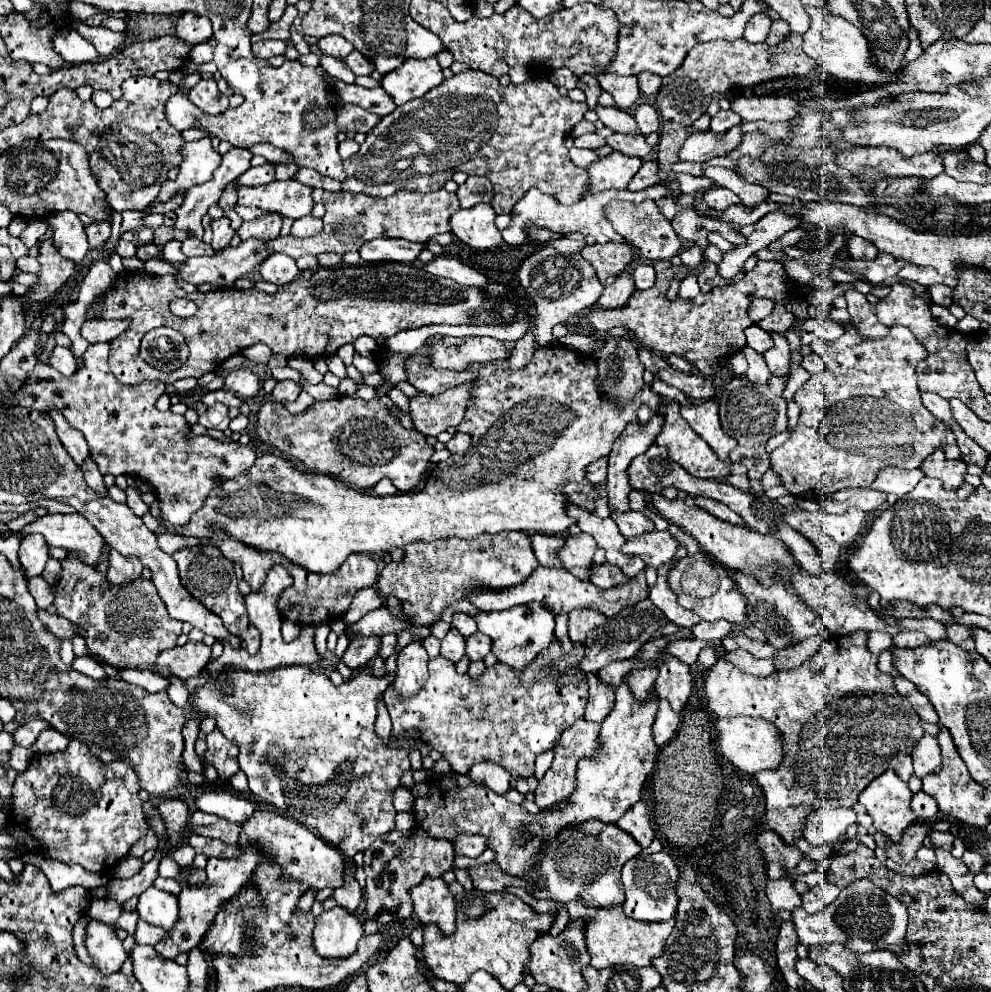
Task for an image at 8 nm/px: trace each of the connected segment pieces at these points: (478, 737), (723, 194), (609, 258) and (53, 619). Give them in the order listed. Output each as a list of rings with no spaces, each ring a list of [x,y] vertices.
[[[554,635],[552,643],[544,651],[540,651],[526,669],[516,671],[504,663],[496,663],[492,667],[486,667],[480,679],[474,679],[470,675],[458,675],[456,665],[444,657],[430,659],[430,679],[416,695],[400,697],[392,687],[388,687],[388,691],[384,693],[384,703],[392,719],[392,733],[402,735],[412,729],[422,731],[422,735],[426,735],[426,745],[440,751],[444,759],[452,763],[454,771],[462,775],[466,775],[474,763],[492,761],[500,763],[506,771],[510,771],[516,777],[532,777],[536,757],[558,743],[562,731],[566,727],[572,727],[584,715],[588,703],[586,677],[568,675],[568,671],[578,667],[578,663],[584,659],[584,645],[580,641],[572,643],[574,651],[564,653],[558,637]]]
[[[712,187],[704,193],[704,201],[712,207],[712,209],[728,209],[730,205],[738,205],[740,199],[738,195],[734,195],[730,189],[722,189],[722,187]]]
[[[594,243],[594,245],[588,245],[582,249],[582,257],[594,265],[598,279],[602,283],[606,283],[606,279],[612,273],[618,275],[624,271],[624,267],[628,263],[626,251],[630,251],[626,243],[606,243],[606,245]]]
[[[44,609],[38,611],[38,615],[40,615],[40,619],[46,623],[46,629],[48,629],[48,631],[54,631],[54,635],[58,635],[58,639],[70,639],[70,637],[78,635],[78,629],[80,629],[80,627],[74,625],[74,623],[70,623],[68,619],[58,617],[58,615],[50,615],[50,613],[46,613]]]

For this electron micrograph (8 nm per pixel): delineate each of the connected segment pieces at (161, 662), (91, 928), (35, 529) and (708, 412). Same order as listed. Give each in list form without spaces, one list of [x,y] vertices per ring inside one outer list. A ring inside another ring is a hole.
[[[188,641],[184,647],[166,649],[158,655],[156,663],[152,665],[154,673],[160,673],[160,667],[168,667],[170,673],[178,679],[188,679],[192,675],[198,675],[210,659],[210,647],[204,643]]]
[[[90,921],[86,927],[86,947],[94,965],[108,965],[108,975],[120,971],[126,961],[126,951],[116,931],[100,921]]]
[[[44,515],[24,527],[24,533],[40,533],[50,547],[64,547],[80,555],[90,567],[98,567],[104,557],[104,539],[98,531],[80,515]]]
[[[714,401],[684,405],[680,413],[688,425],[714,449],[718,459],[726,459],[728,453],[736,447],[736,441],[728,437],[720,427],[718,405]]]

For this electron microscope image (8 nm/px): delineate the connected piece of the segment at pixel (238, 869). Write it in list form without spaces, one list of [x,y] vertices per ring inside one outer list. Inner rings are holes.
[[[238,845],[240,847],[240,855],[234,859],[220,859],[220,857],[210,857],[208,865],[206,865],[206,873],[208,879],[206,883],[198,889],[198,887],[184,887],[178,895],[180,899],[180,921],[174,925],[174,929],[170,933],[166,933],[156,945],[154,949],[166,957],[166,959],[174,959],[178,953],[188,953],[190,949],[198,947],[200,941],[204,939],[206,931],[210,929],[210,919],[216,917],[218,909],[222,907],[222,903],[226,903],[230,897],[234,897],[238,893],[238,887],[242,887],[242,883],[246,883],[246,879],[250,879],[254,867],[260,863],[262,855],[260,849],[256,845]]]

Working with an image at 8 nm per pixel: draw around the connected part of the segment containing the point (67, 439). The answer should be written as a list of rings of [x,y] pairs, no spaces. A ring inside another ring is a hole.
[[[50,409],[48,413],[50,413],[50,417],[54,419],[58,439],[62,441],[62,445],[66,447],[66,451],[70,453],[70,457],[72,457],[78,465],[82,465],[82,459],[86,459],[86,455],[90,455],[84,435],[82,435],[78,429],[70,427],[68,421],[62,417],[62,413],[60,413],[58,409]]]

